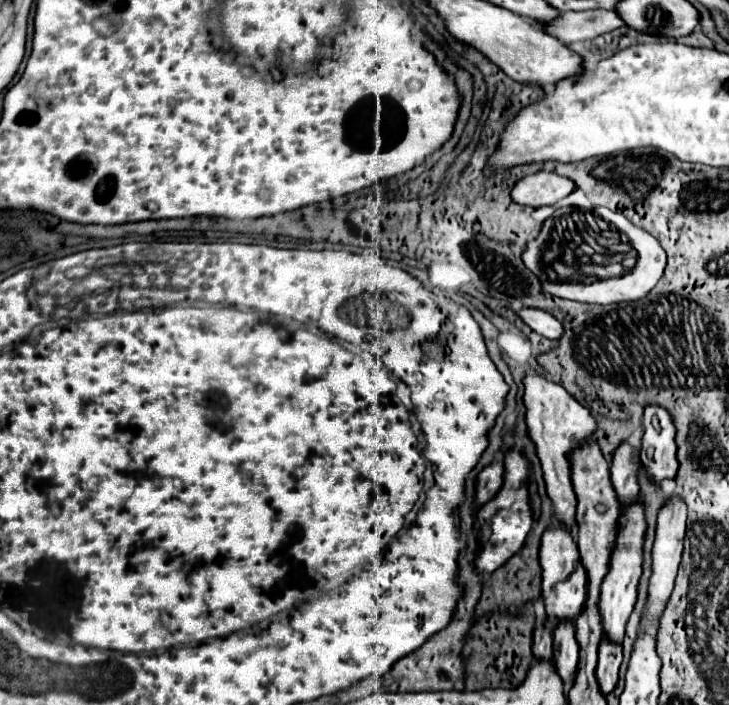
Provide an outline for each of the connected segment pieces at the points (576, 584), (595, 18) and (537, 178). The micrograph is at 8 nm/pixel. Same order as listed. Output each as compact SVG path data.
M549 527L541 537L539 547L539 563L543 569L543 597L547 621L551 625L563 619L575 619L579 611L583 611L583 603L587 601L587 571L581 565L577 541L565 527Z
M571 11L571 13L561 13L557 19L551 23L543 23L543 29L559 39L561 43L569 45L575 41L585 41L585 39L595 39L607 31L613 31L615 27L625 25L615 11Z
M539 171L517 181L511 189L511 199L519 205L537 209L545 205L555 205L559 199L567 197L573 187L575 185L567 177L549 171Z

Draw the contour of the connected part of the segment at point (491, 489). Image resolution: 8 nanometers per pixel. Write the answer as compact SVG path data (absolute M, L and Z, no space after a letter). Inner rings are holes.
M493 461L491 465L487 465L481 473L479 473L479 481L477 481L477 503L483 505L487 501L491 501L497 491L503 485L503 461Z

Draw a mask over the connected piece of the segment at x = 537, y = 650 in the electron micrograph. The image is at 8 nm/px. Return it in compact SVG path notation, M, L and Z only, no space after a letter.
M539 623L533 631L533 655L537 659L551 659L551 647L553 647L553 635L551 625Z

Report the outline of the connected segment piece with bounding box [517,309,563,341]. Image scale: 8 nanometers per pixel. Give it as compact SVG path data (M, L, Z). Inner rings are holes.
M519 309L517 315L539 335L547 337L547 339L561 339L563 335L563 325L547 311L541 309Z

